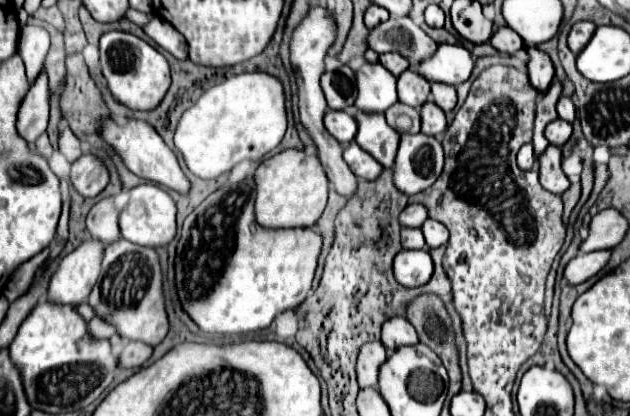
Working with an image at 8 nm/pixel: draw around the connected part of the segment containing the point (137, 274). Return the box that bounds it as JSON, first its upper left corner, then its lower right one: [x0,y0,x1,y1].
[89,238,169,346]

